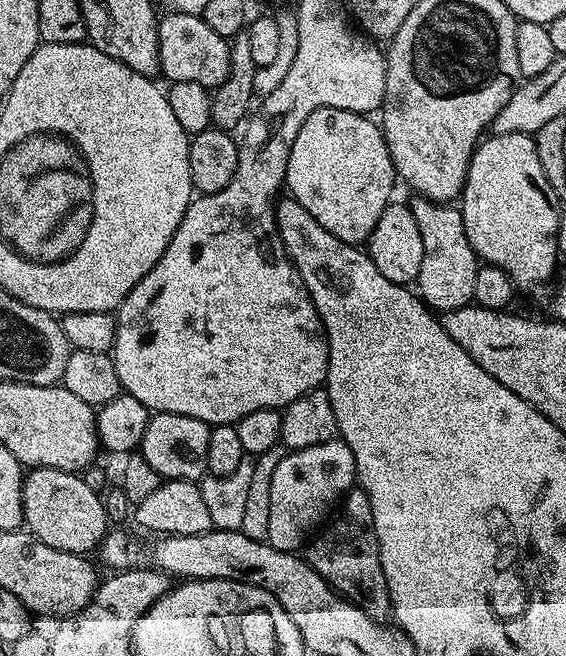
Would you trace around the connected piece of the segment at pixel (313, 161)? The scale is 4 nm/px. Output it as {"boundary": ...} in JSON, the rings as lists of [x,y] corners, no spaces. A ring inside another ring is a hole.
{"boundary":[[[319,108],[302,122],[302,130],[298,130],[298,138],[294,138],[294,146],[290,150],[286,188],[291,199],[298,201],[306,211],[316,219],[322,227],[330,230],[342,242],[363,245],[378,226],[378,218],[382,218],[382,210],[393,199],[392,187],[398,184],[396,167],[392,164],[388,143],[384,141],[381,125],[376,124],[365,113],[351,112],[341,108]]]}

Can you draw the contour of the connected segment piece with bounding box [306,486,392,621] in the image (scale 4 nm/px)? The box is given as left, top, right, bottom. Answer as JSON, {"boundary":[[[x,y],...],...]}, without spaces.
{"boundary":[[[353,487],[343,497],[343,508],[344,513],[332,525],[327,525],[328,533],[321,540],[313,539],[307,545],[306,559],[314,570],[318,570],[320,577],[345,600],[352,601],[362,610],[366,610],[366,614],[383,621],[384,615],[387,617],[391,613],[392,603],[388,597],[386,578],[378,554],[378,538],[372,525],[370,498],[366,498],[360,487]]]}

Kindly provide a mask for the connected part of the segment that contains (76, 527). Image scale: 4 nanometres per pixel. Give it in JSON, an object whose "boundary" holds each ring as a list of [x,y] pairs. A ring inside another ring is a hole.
{"boundary":[[[33,468],[24,478],[24,522],[27,531],[37,536],[46,546],[54,546],[54,550],[66,550],[88,554],[99,549],[101,540],[110,531],[110,521],[104,509],[101,493],[95,488],[86,486],[83,475],[54,470],[53,468]]]}

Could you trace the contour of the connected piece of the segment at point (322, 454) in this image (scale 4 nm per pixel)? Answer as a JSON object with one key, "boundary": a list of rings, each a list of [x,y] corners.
{"boundary":[[[333,438],[318,446],[288,450],[275,467],[273,478],[270,480],[267,544],[274,550],[283,552],[303,549],[306,541],[313,535],[311,532],[320,523],[325,523],[324,515],[335,504],[337,507],[345,493],[356,483],[354,454],[345,440]]]}

